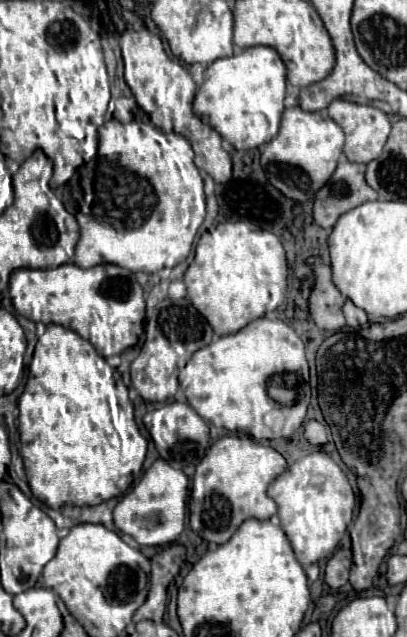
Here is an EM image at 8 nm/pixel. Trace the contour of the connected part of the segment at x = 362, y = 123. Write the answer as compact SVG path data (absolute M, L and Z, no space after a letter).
M334 100L328 116L340 124L346 134L344 154L350 162L368 164L380 156L390 134L390 120L378 108L346 100Z

